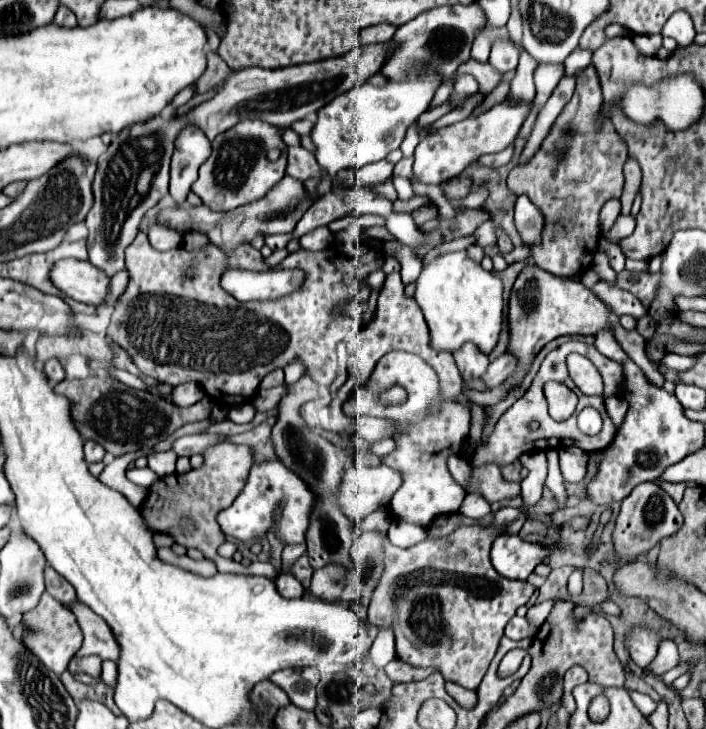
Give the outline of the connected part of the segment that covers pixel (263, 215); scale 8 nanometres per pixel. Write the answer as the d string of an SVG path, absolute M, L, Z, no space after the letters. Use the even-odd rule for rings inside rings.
M285 176L261 200L255 200L255 202L245 204L245 206L239 206L235 210L215 212L215 210L211 210L207 206L199 206L199 208L193 208L193 206L177 208L175 206L171 210L159 212L157 220L165 222L173 230L179 230L181 234L187 232L187 230L197 230L197 232L205 234L213 244L219 244L225 252L231 252L231 248L235 248L237 244L251 242L257 232L261 232L261 234L291 234L295 230L295 224L301 220L303 212L309 206L311 206L311 198L305 192L303 182L295 180L291 176Z

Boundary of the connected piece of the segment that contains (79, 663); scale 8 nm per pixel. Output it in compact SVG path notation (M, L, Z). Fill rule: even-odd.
M99 656L73 658L69 664L69 672L87 672L89 676L101 676L101 658Z

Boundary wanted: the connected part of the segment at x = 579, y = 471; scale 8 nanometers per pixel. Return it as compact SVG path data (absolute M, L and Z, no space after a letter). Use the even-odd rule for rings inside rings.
M575 446L561 448L559 466L561 466L561 476L565 482L581 482L587 472L587 452Z

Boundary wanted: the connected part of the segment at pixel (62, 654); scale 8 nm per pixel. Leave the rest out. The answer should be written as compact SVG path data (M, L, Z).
M47 592L41 596L37 608L23 614L21 626L25 626L23 644L55 674L63 674L67 670L69 660L75 656L75 652L81 648L81 642L83 642L83 634L81 634L81 628L79 628L75 616Z

